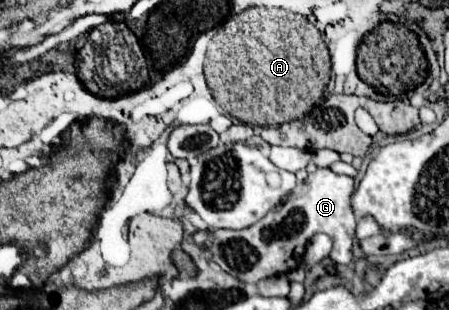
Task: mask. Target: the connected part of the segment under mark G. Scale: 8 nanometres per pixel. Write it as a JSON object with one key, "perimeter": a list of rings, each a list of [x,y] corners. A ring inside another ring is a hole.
{"perimeter":[[[315,170],[307,176],[303,184],[297,184],[293,192],[283,200],[281,206],[271,210],[265,218],[245,230],[217,230],[213,234],[197,232],[193,240],[197,244],[205,244],[207,238],[213,240],[211,254],[213,260],[231,276],[245,284],[257,284],[259,280],[287,274],[289,270],[297,268],[303,260],[303,252],[307,242],[319,230],[331,236],[335,244],[335,264],[349,264],[353,254],[353,238],[355,238],[355,224],[357,218],[351,210],[351,196],[353,196],[353,178],[335,174],[333,170]]]}

